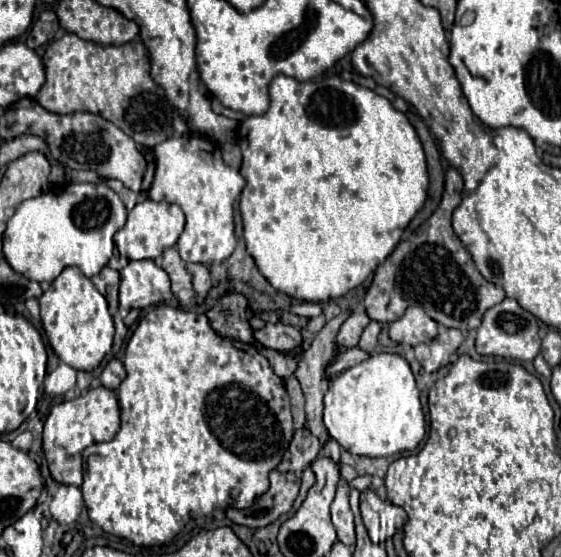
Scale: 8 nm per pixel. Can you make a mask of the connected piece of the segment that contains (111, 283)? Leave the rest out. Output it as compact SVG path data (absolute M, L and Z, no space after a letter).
M104 266L102 272L98 272L92 280L94 280L94 286L102 292L102 296L106 296L110 312L114 308L114 314L116 314L118 312L118 282L120 282L118 272L108 268L108 266Z

